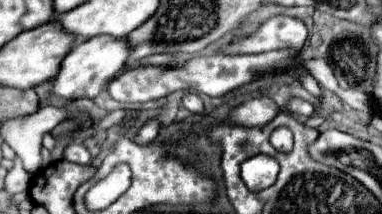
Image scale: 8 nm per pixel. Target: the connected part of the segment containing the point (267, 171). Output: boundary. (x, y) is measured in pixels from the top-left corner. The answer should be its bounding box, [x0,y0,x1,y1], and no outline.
[241,153,279,191]

